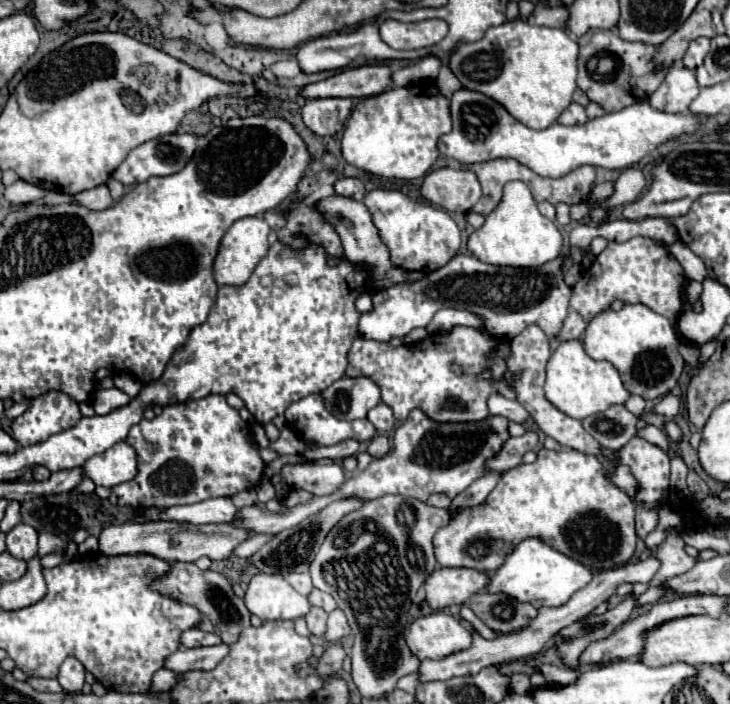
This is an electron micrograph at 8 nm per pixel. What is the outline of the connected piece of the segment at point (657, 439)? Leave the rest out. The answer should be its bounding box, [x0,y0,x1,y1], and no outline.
[636,426,670,450]

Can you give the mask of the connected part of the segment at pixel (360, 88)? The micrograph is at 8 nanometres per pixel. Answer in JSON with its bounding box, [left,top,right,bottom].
[300,66,392,98]

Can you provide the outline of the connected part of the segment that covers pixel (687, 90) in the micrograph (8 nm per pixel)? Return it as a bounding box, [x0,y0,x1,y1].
[648,66,700,112]

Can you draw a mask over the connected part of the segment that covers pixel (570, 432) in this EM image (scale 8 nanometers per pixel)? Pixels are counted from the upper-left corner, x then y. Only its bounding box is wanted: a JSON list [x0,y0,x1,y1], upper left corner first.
[506,326,602,456]

